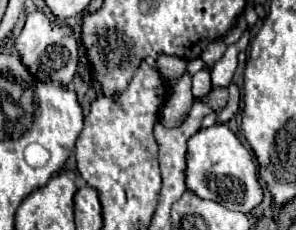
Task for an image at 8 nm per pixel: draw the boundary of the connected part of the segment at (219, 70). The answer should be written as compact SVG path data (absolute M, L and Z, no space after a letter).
M247 29L238 43L230 45L228 51L226 51L226 55L212 67L212 83L214 83L214 85L220 85L220 87L228 87L228 85L230 85L232 75L234 75L234 69L236 69L236 65L238 65L236 55L238 55L240 51L244 51L244 49L248 48L249 41L250 31Z

